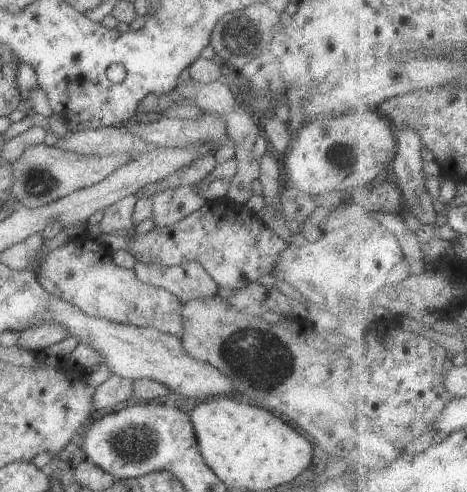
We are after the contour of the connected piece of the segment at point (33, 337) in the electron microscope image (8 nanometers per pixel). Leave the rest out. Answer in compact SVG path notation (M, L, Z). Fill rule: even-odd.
M41 323L22 330L17 337L16 346L40 355L45 347L67 337L67 331L60 324Z

